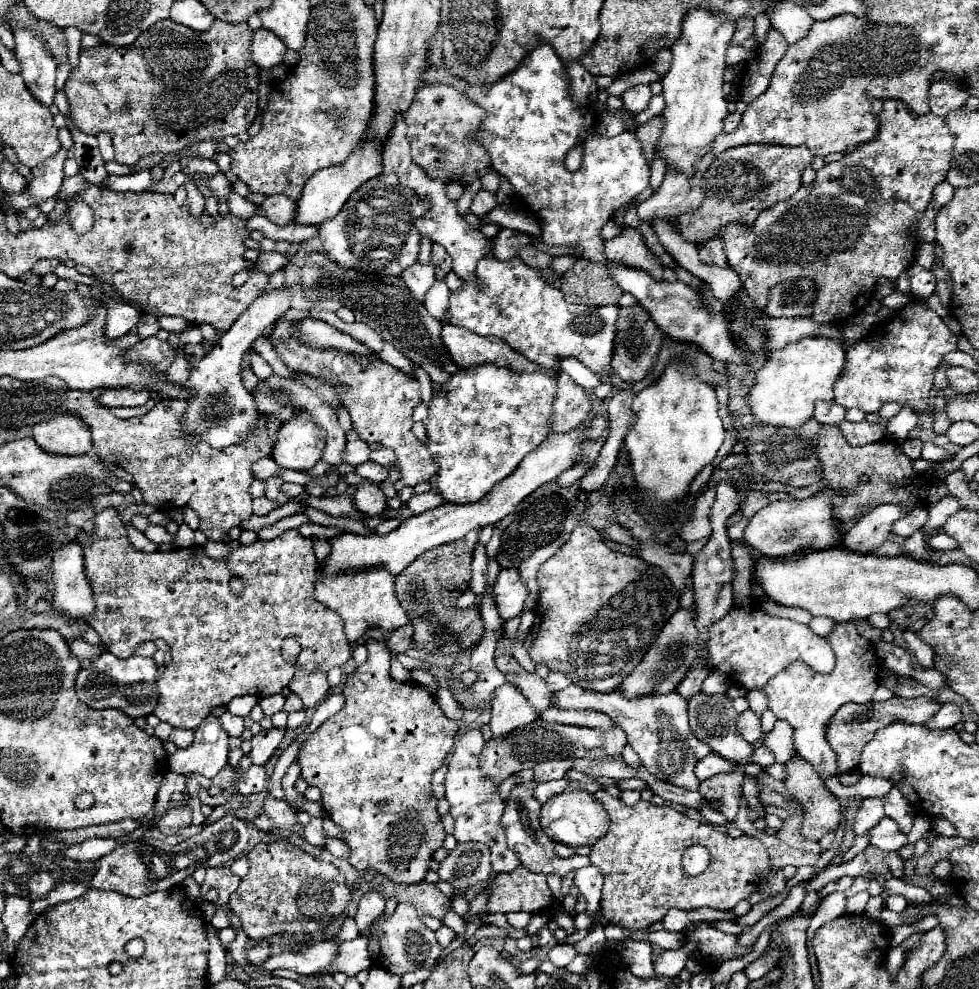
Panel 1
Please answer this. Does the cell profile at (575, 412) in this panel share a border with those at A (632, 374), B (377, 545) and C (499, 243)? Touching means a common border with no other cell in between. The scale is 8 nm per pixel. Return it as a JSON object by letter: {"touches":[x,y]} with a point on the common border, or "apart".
{"A":"apart","B":{"touches":[568,430]},"C":"apart"}

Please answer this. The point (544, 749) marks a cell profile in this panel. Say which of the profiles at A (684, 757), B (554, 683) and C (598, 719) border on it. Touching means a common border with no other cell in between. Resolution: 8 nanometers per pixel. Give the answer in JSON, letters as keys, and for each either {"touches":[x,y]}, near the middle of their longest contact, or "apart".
{"A":{"touches":[624,731]},"B":"apart","C":{"touches":[576,725]}}

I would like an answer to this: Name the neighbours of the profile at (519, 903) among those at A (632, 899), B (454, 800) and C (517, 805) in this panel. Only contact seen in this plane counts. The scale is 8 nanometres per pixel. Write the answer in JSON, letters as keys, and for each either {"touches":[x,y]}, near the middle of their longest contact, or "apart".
{"A":"apart","B":{"touches":[507,872]},"C":{"touches":[532,870]}}

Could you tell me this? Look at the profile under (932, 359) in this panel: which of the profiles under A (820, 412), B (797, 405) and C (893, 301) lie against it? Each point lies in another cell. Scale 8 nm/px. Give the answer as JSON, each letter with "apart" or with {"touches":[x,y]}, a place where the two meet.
{"A":{"touches":[840,404]},"B":{"touches":[840,372]},"C":{"touches":[904,305]}}

